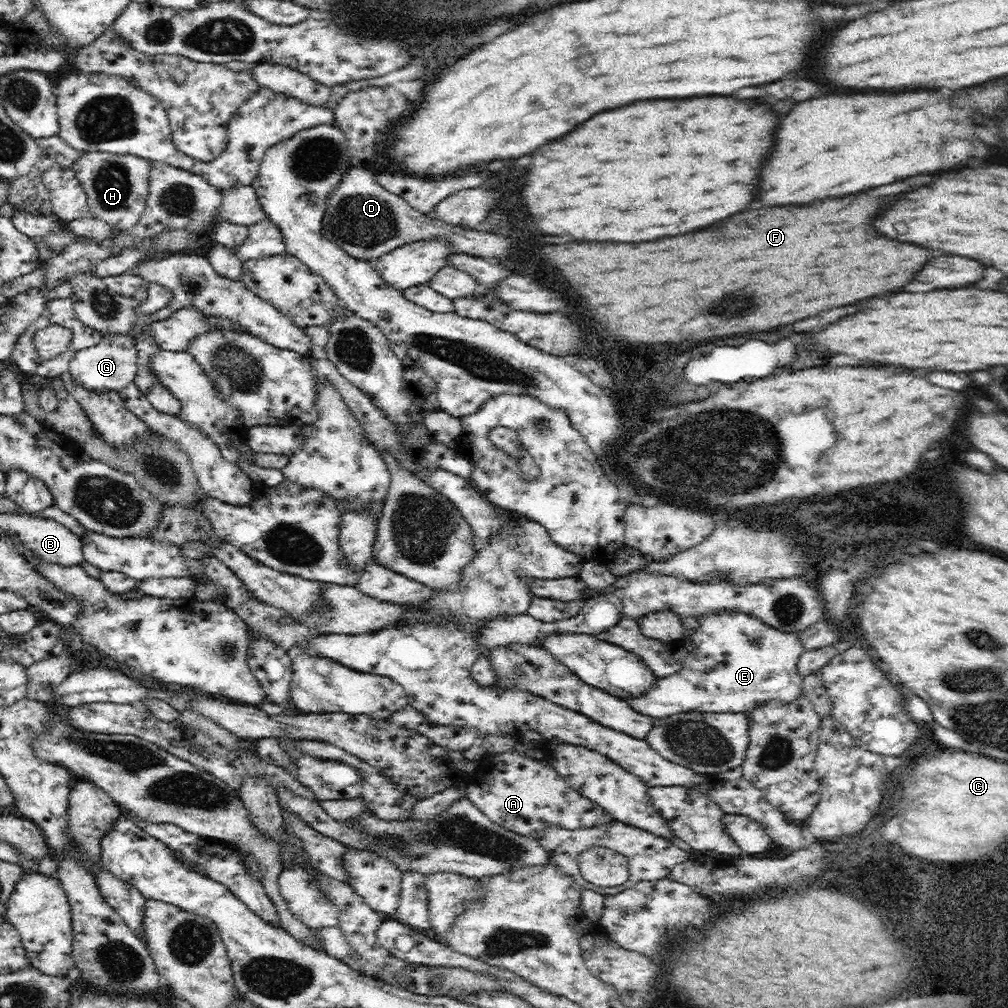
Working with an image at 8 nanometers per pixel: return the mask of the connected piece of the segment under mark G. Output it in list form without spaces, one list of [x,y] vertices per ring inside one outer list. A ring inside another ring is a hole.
[[[132,334],[104,335],[90,348],[79,350],[69,364],[69,373],[73,382],[88,387],[90,390],[122,390],[135,380],[137,371],[138,349]]]

